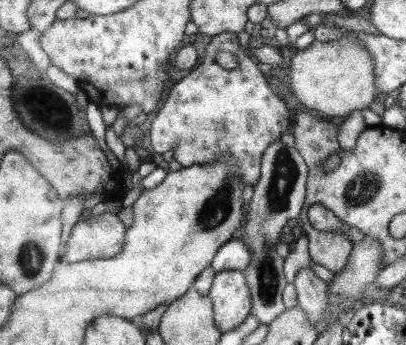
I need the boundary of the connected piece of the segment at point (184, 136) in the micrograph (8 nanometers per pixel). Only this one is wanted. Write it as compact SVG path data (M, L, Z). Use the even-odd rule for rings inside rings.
M231 32L215 34L203 53L205 57L203 57L201 64L197 65L197 69L189 71L189 75L185 75L176 83L169 91L167 100L159 106L149 133L150 149L155 156L160 156L166 151L173 151L174 160L178 161L182 167L209 165L209 163L216 163L221 155L233 155L233 158L239 162L237 167L241 171L241 181L245 185L255 187L261 175L263 152L271 143L280 141L281 135L288 131L287 129L291 125L290 102L277 95L270 79L266 78L258 65L243 51L237 34ZM219 51L233 53L239 61L237 67L230 71L220 67L215 59L215 55Z

